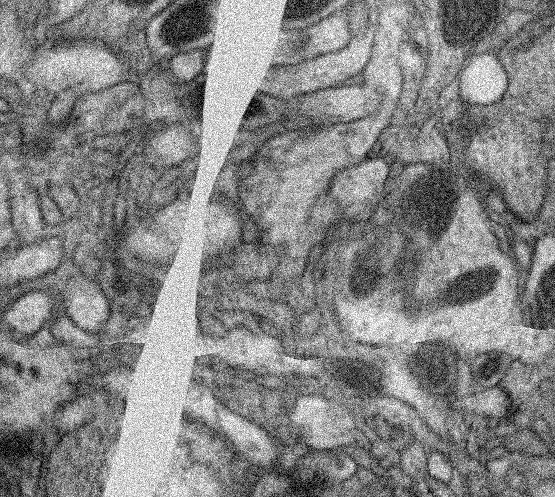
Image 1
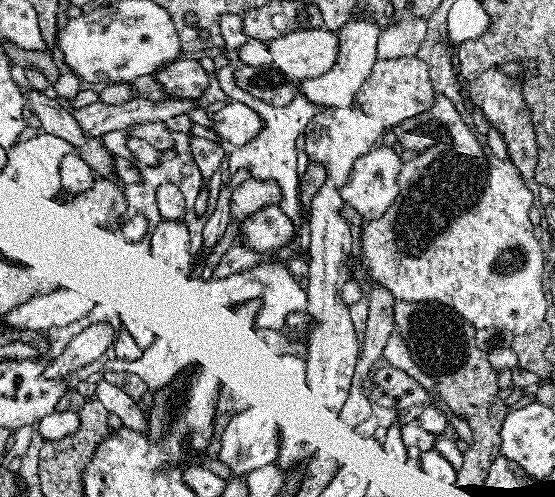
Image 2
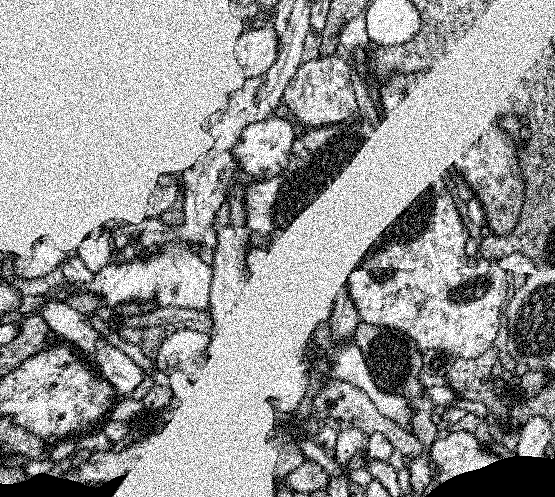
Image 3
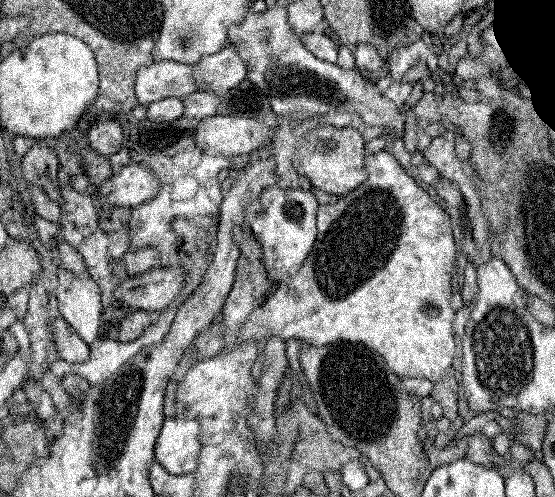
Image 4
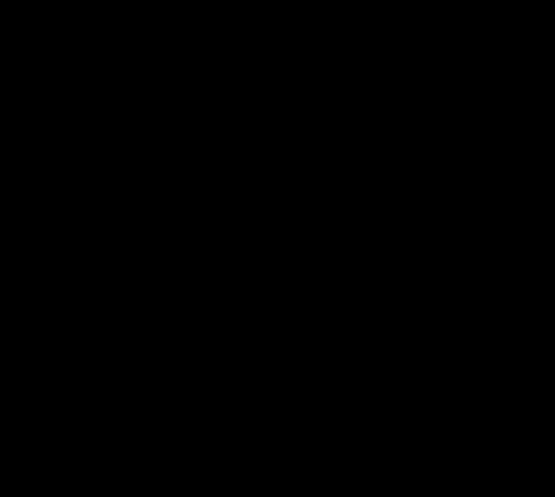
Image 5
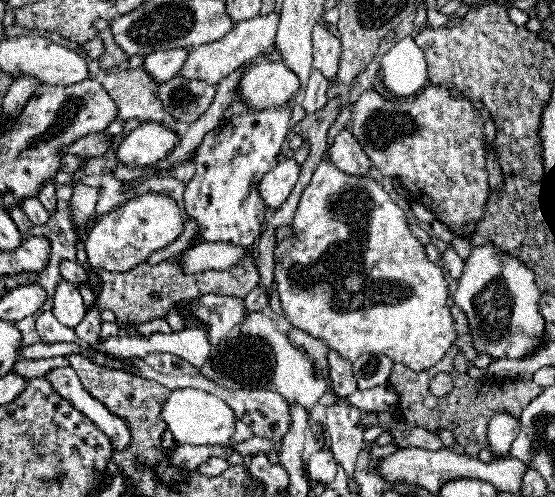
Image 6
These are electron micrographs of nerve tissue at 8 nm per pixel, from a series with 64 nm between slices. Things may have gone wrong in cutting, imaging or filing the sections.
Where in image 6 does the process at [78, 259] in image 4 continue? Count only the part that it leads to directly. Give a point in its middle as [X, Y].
[73, 273]

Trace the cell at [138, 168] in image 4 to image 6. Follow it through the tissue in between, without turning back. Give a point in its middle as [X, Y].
[149, 143]

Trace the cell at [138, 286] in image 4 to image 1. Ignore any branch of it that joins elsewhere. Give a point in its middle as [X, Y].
[248, 262]

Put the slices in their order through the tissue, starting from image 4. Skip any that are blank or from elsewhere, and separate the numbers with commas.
4, 2, 3, 1, 6

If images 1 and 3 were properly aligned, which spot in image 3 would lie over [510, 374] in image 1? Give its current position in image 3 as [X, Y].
[454, 368]

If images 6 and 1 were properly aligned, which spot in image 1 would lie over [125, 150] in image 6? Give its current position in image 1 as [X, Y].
[162, 148]

